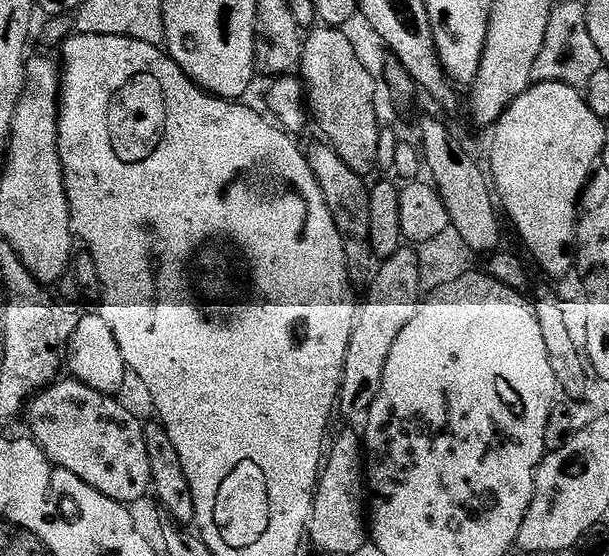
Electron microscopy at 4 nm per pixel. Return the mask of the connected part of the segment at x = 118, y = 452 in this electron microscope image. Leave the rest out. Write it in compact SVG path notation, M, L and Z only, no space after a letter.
M60 377L32 396L26 408L27 415L28 427L32 430L31 438L57 467L74 473L74 477L86 481L95 491L110 497L116 503L133 505L144 494L149 494L152 474L150 457L146 453L145 424L135 415L131 415L122 406L119 398L103 391L95 391L90 385L71 377Z

